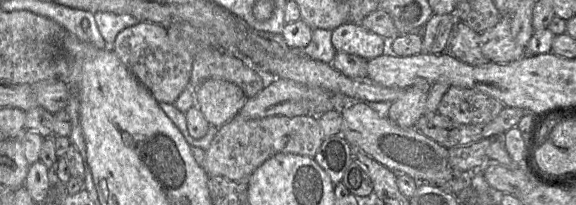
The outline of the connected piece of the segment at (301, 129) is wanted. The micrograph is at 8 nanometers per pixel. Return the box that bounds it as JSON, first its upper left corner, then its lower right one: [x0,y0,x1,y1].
[203,114,325,184]

